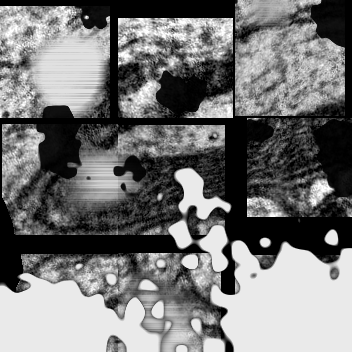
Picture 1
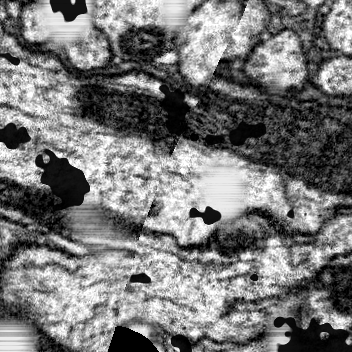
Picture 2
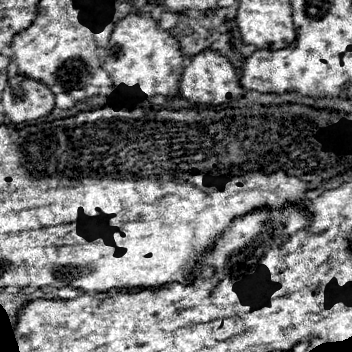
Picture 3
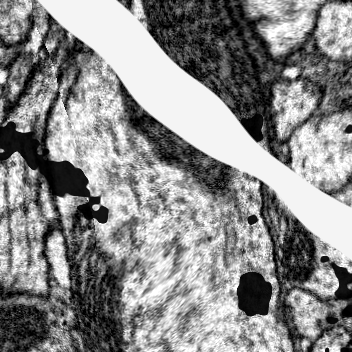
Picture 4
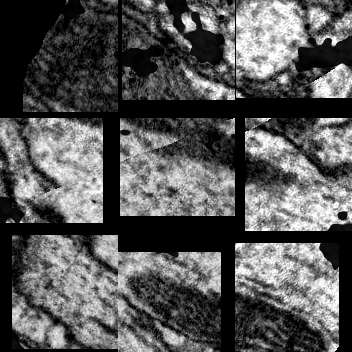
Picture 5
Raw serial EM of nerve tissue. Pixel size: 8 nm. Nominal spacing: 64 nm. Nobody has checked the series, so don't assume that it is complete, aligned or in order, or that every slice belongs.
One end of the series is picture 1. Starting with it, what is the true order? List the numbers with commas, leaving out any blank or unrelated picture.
1, 3, 2, 5, 4

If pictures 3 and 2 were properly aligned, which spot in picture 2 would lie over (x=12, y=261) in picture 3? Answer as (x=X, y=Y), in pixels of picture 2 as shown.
(x=14, y=193)

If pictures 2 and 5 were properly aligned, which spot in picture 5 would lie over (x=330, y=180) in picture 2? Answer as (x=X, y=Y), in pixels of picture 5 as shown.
(x=96, y=107)

